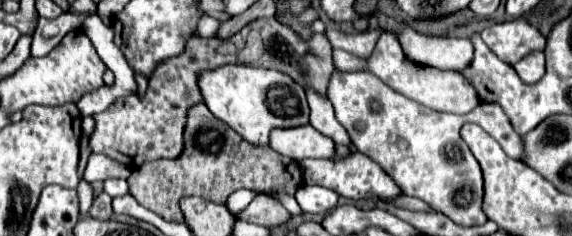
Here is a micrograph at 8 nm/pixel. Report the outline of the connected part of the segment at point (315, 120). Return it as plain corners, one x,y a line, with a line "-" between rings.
308,92
308,104
310,104
310,124
330,136
336,144
342,144
342,146
350,146
350,136
346,134
346,130
342,128
342,124
336,120
334,112
332,112
332,106
326,98
320,98
318,94
314,92

